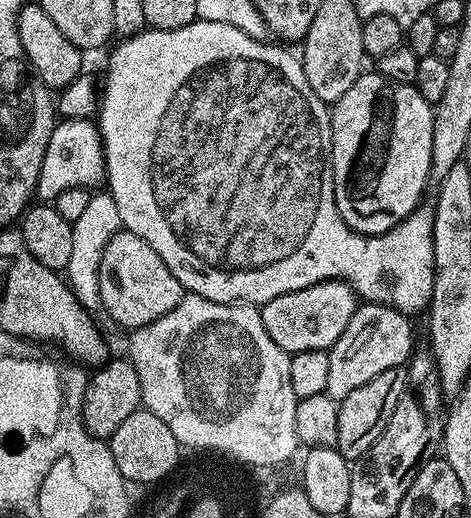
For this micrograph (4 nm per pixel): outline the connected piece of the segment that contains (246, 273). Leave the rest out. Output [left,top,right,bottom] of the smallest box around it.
[99,19,435,317]

